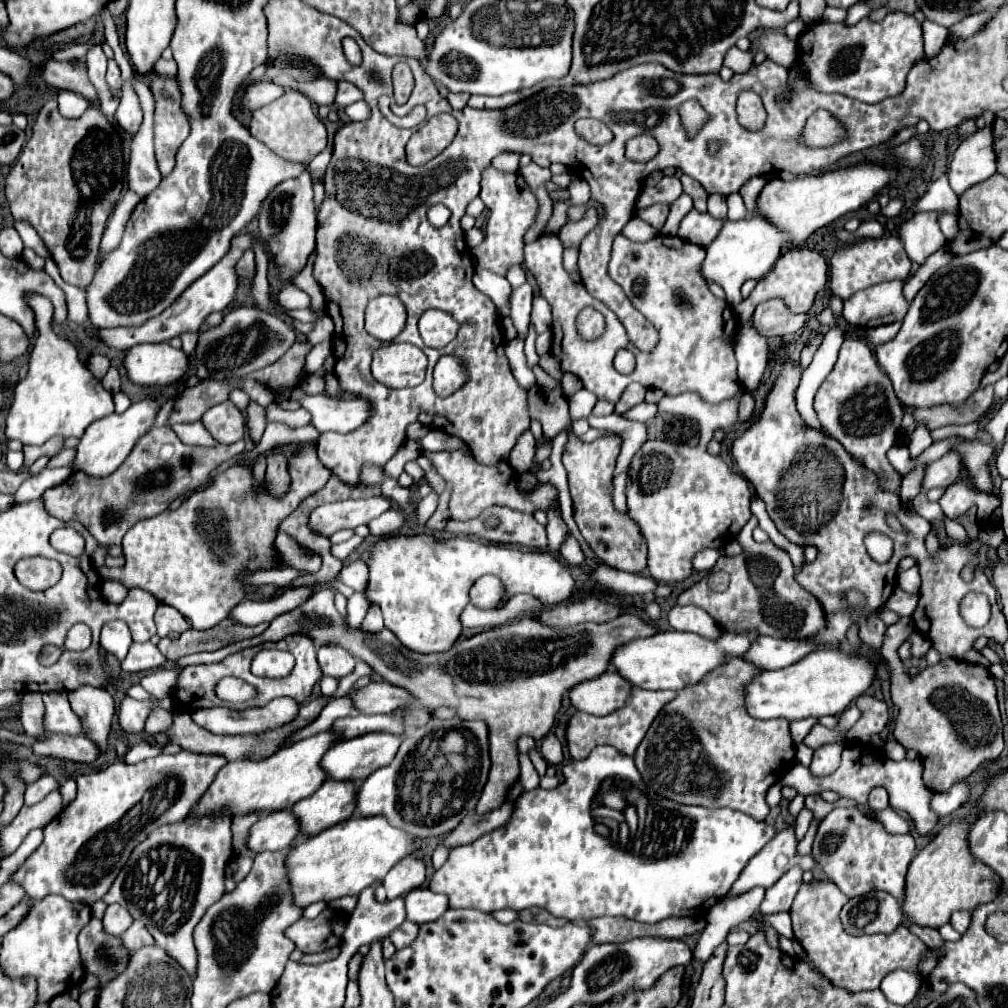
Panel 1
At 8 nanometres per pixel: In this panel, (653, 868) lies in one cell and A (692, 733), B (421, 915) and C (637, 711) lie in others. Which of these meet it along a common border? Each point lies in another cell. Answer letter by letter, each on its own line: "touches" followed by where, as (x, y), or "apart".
A: touches (686, 803)
B: touches (440, 893)
C: touches (607, 745)

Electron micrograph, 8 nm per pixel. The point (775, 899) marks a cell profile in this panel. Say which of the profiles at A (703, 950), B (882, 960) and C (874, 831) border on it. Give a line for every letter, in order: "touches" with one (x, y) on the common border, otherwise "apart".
A: touches (761, 900)
B: touches (794, 897)
C: apart

